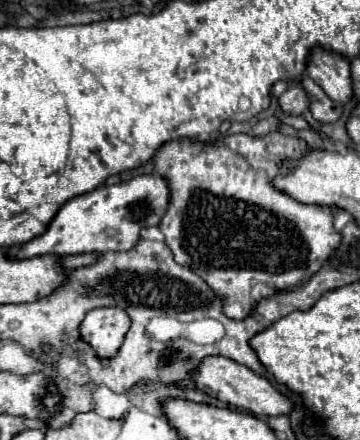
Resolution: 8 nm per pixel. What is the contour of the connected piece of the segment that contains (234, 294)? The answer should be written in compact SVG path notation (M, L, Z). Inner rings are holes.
M276 131L262 139L252 139L244 133L226 135L208 143L178 139L164 143L152 157L154 173L166 179L170 189L168 211L160 219L158 229L164 233L174 261L190 267L214 289L214 293L222 295L226 301L224 313L232 319L244 319L260 299L306 281L340 245L342 237L332 225L334 209L302 205L272 187L272 179L278 175L282 159L298 159L308 151L310 147L302 139L286 137Z

